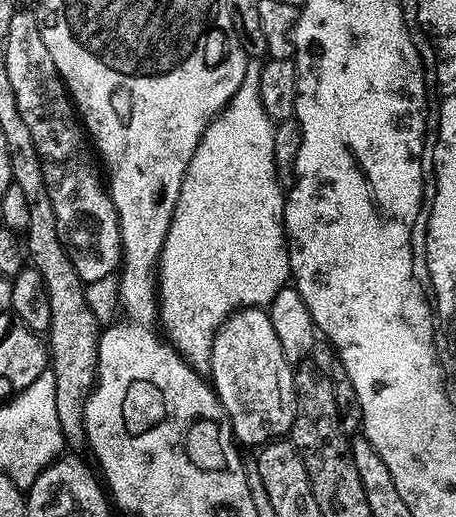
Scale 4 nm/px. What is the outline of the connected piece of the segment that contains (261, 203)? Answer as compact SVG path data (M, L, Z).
M259 60L248 61L245 76L237 88L237 92L227 102L227 107L219 113L201 136L197 144L197 152L193 152L193 160L189 160L189 168L185 172L185 180L181 184L181 192L177 196L177 208L173 212L173 220L169 224L169 232L165 236L163 251L159 254L159 269L157 271L157 289L159 292L159 317L161 328L169 342L179 351L195 370L200 372L210 371L213 340L219 326L228 316L236 310L249 306L260 308L270 307L273 296L281 292L283 286L288 285L291 278L291 261L287 255L287 231L283 229L283 203L285 201L284 187L279 185L279 177L275 171L273 160L273 132L276 123L265 112L261 104L261 68L263 62Z

